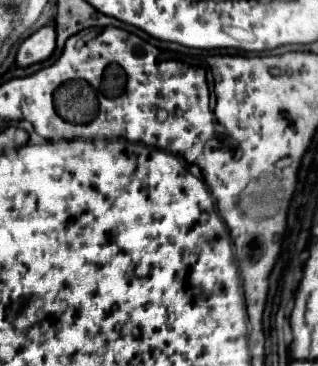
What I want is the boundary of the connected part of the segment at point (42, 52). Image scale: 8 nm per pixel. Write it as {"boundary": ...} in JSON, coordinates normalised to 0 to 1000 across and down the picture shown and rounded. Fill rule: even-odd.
{"boundary":[[[154,60],[148,71],[123,77],[110,93],[97,93],[53,142],[53,180],[97,180],[116,169],[135,169],[160,153],[160,142],[173,137],[173,60]]]}

